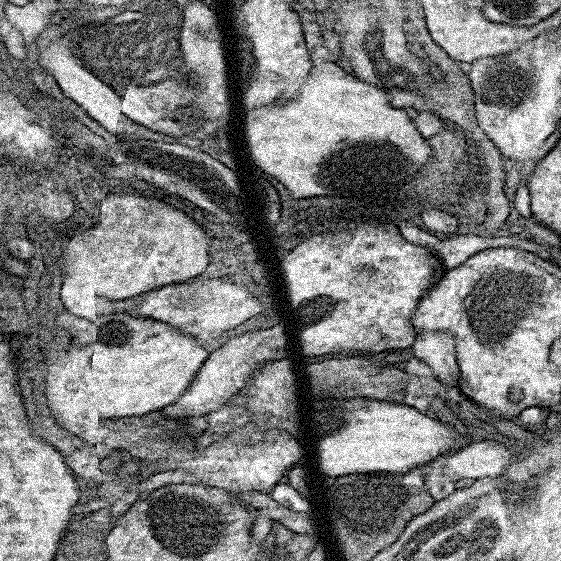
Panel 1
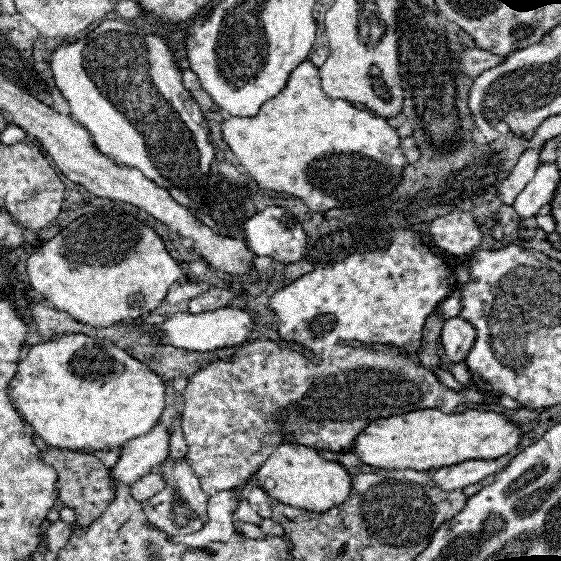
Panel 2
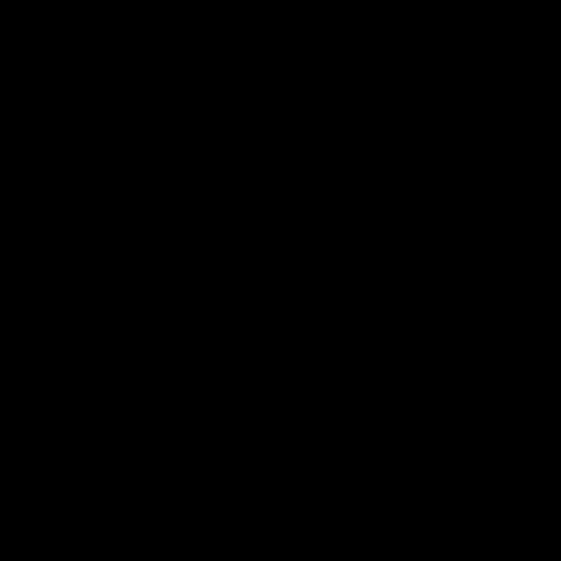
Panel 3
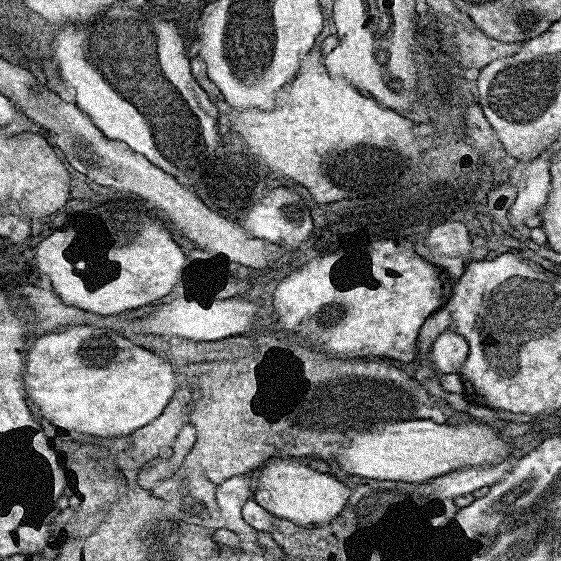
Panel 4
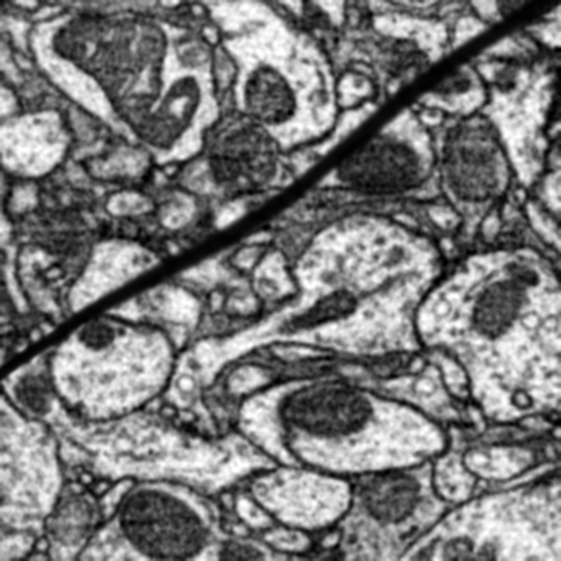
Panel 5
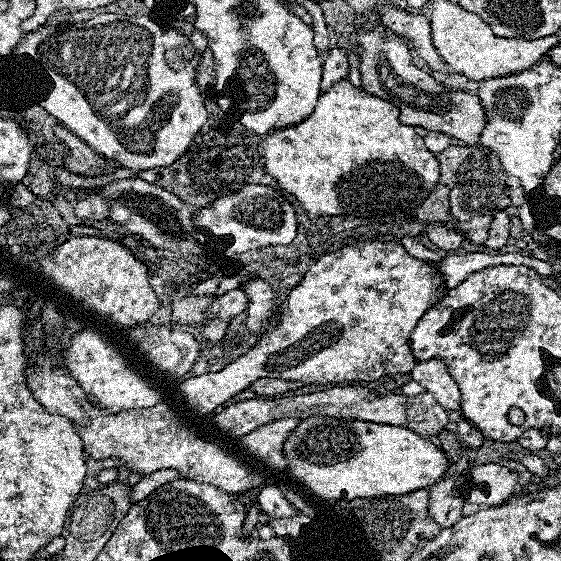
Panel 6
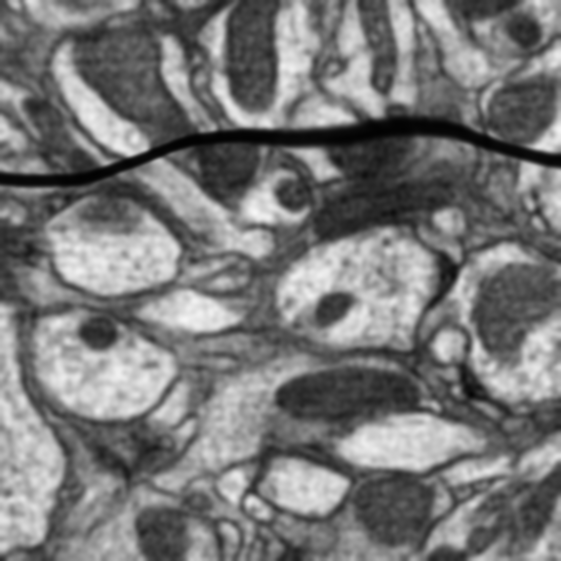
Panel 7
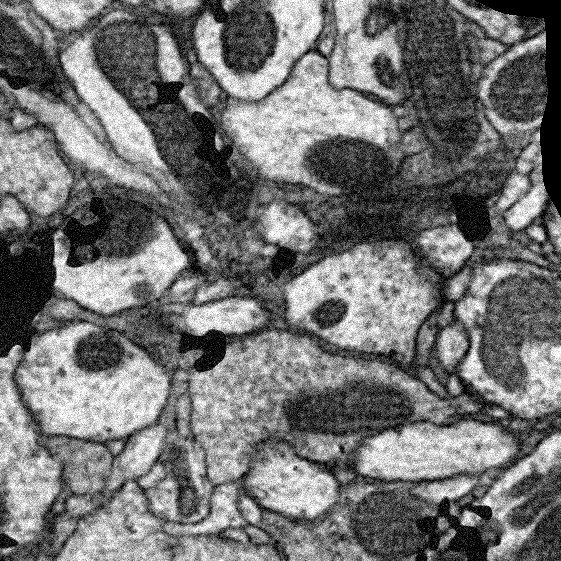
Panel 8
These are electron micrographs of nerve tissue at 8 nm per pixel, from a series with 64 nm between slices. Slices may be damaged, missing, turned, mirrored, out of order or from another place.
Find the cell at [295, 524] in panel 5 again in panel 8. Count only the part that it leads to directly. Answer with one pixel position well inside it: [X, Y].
[293, 486]

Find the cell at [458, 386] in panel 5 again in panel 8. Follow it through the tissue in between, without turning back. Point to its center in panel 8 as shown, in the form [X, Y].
[453, 340]

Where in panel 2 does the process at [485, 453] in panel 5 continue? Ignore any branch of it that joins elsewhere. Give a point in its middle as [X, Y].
[471, 472]

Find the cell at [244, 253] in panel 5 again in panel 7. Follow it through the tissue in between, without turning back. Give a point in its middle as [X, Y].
[230, 281]

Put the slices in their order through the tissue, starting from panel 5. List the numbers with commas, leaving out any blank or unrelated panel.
5, 6, 1, 7, 4, 2, 8

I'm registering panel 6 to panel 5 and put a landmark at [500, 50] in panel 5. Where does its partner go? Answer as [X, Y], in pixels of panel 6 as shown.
[508, 74]

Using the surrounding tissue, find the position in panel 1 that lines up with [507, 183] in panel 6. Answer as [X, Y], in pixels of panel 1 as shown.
[503, 167]

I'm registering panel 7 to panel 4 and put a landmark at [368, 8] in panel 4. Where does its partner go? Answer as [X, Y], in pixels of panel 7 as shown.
[369, 32]

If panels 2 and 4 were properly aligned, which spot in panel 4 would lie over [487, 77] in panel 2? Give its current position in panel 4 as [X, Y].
[494, 66]

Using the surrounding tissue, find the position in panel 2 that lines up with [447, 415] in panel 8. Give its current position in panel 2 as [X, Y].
[454, 404]

